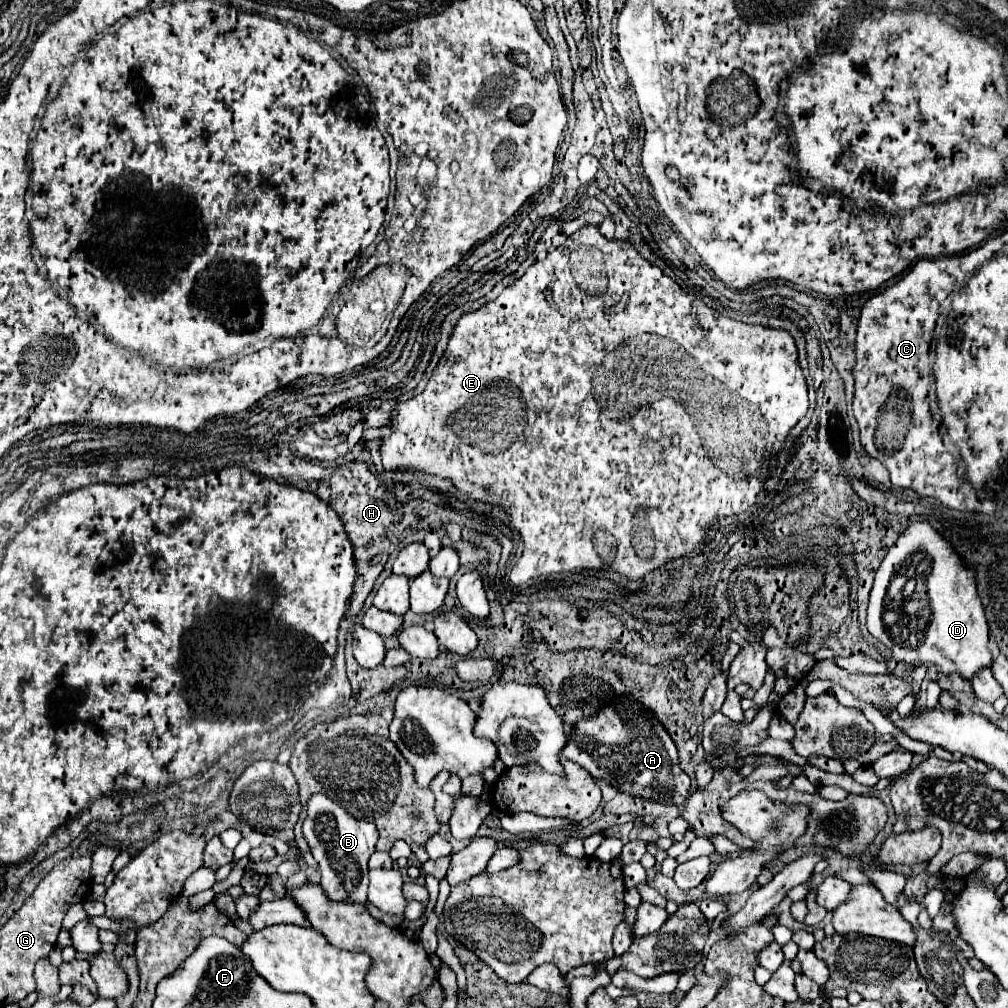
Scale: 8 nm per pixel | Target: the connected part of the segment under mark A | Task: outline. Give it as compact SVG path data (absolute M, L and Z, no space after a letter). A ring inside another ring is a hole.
M622 696L614 706L608 706L608 710L600 710L594 720L590 718L580 722L580 726L574 726L574 738L568 740L564 756L588 770L592 778L606 780L628 796L684 804L690 792L692 780L678 766L678 750L672 738L634 698Z

